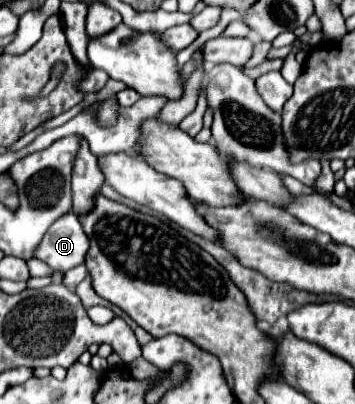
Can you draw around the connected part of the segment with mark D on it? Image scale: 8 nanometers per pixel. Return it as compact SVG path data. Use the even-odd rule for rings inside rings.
M68 213L50 227L34 257L46 261L52 269L68 271L84 263L88 247L90 241L80 225L80 219L74 213Z

